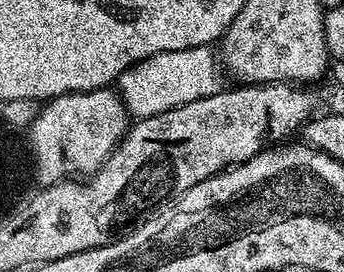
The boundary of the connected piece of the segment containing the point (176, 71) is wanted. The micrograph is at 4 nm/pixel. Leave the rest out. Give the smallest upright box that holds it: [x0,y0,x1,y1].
[118,46,222,120]

